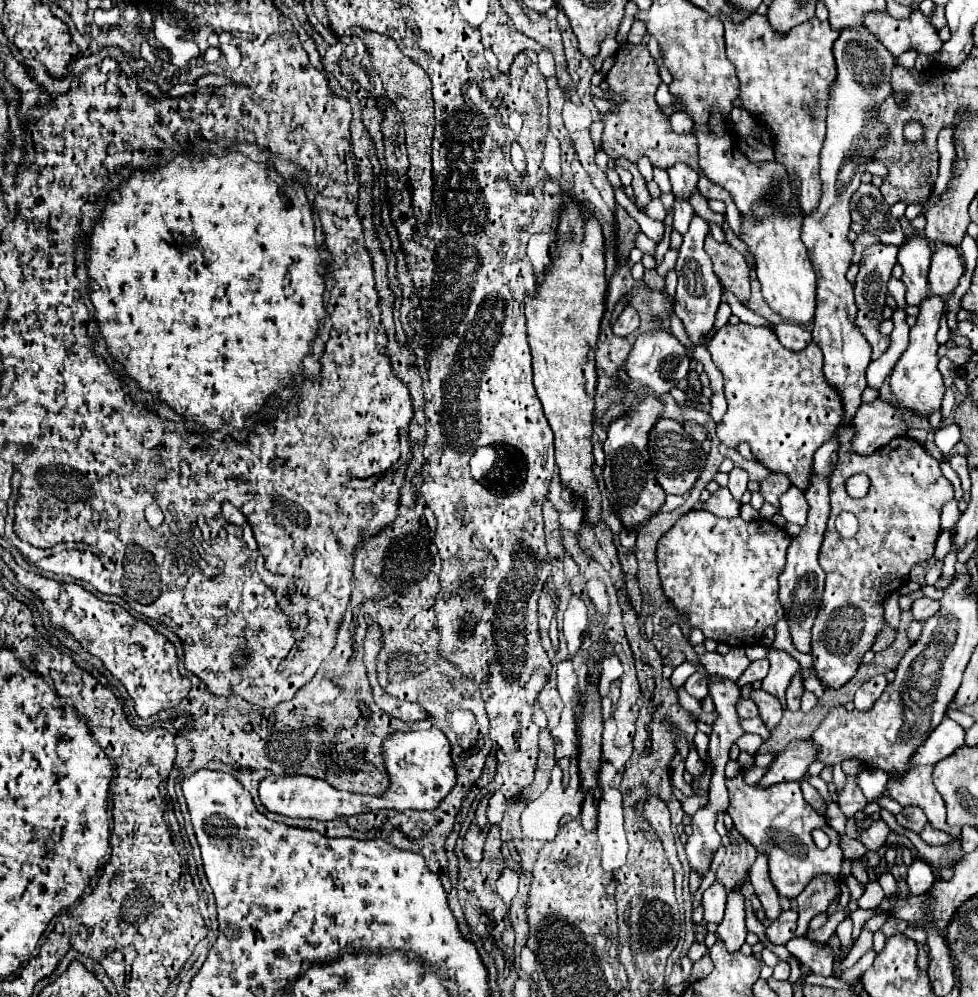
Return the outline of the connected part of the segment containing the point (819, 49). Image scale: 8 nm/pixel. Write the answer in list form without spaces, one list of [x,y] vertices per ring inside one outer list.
[[[719,15],[724,25],[724,39],[727,43],[727,57],[737,67],[739,79],[739,99],[743,109],[747,109],[757,123],[767,125],[775,137],[775,159],[791,173],[801,179],[801,209],[803,213],[811,213],[815,205],[819,205],[819,149],[825,137],[825,113],[827,113],[827,97],[829,85],[835,81],[835,59],[831,47],[839,37],[839,31],[831,29],[829,21],[809,19],[803,25],[797,25],[787,35],[771,29],[765,15],[751,15],[747,21],[735,25],[729,17]]]

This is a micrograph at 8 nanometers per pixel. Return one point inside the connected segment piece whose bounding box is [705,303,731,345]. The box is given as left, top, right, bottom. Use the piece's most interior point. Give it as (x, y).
(724, 313)

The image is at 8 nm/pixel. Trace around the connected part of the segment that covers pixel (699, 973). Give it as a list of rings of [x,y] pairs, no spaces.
[[[705,955],[705,957],[699,959],[697,963],[693,963],[693,971],[691,971],[691,975],[697,977],[697,979],[703,979],[703,977],[707,977],[711,971],[713,971],[713,963],[711,963],[709,955]]]

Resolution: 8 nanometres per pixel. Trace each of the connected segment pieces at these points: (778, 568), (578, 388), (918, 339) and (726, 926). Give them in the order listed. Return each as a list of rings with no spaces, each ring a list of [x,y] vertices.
[[[705,509],[691,511],[659,539],[657,565],[663,591],[681,615],[687,611],[689,625],[699,627],[705,637],[731,647],[755,645],[763,639],[767,627],[785,617],[785,610],[778,599],[777,577],[785,567],[789,543],[791,535],[767,519],[747,523],[741,517],[721,519]]]
[[[575,203],[567,205],[561,213],[557,229],[557,255],[547,267],[543,283],[537,287],[533,297],[525,299],[525,319],[527,319],[527,341],[533,357],[533,383],[541,399],[545,417],[555,433],[555,463],[559,467],[561,483],[571,489],[573,497],[579,497],[585,507],[585,517],[591,527],[601,521],[601,493],[597,479],[593,475],[593,407],[595,407],[595,343],[599,337],[601,317],[605,313],[605,255],[603,255],[603,233],[595,219],[583,221],[579,207]]]
[[[927,295],[921,301],[917,323],[915,323],[915,327],[911,327],[911,333],[909,333],[909,347],[901,355],[901,359],[897,361],[897,365],[893,369],[893,375],[891,375],[891,389],[895,393],[897,405],[909,407],[909,409],[913,409],[913,411],[917,411],[925,417],[929,417],[931,411],[941,407],[941,399],[943,399],[943,391],[945,391],[941,373],[937,369],[939,343],[935,339],[935,335],[939,331],[939,321],[941,321],[943,311],[945,311],[945,299],[943,297]]]
[[[733,891],[727,897],[727,909],[725,917],[717,927],[717,933],[721,941],[725,943],[729,953],[735,953],[741,949],[747,937],[747,927],[745,927],[745,911],[743,911],[743,895],[741,891]]]

